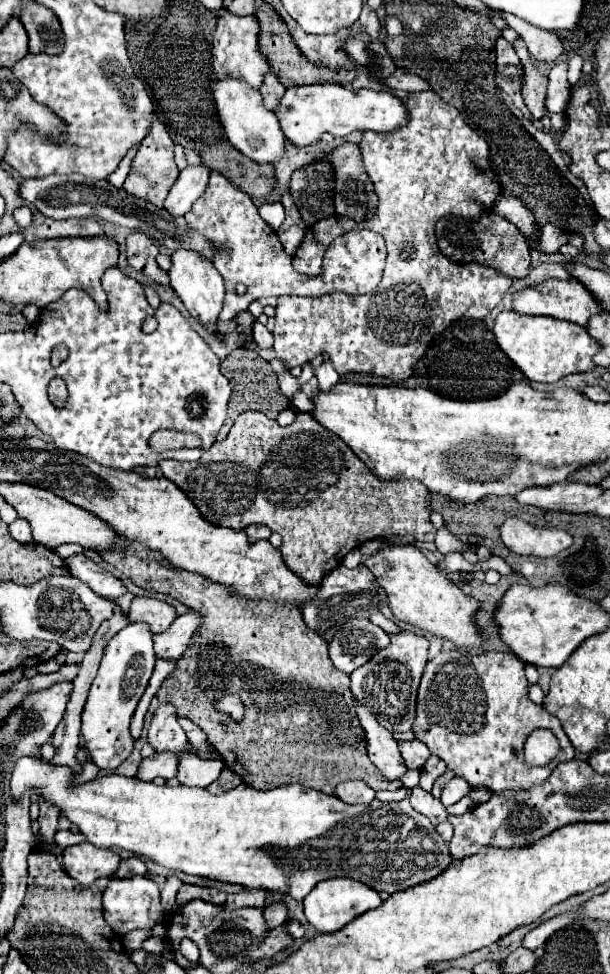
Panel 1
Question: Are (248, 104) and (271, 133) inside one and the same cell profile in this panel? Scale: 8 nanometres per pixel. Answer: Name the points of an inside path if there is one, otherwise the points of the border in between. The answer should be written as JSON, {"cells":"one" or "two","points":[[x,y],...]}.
{"cells":"one","points":[[256,123]]}

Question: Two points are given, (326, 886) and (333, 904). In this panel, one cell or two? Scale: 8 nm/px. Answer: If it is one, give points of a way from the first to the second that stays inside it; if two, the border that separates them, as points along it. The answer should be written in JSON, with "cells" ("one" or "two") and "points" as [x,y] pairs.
{"cells":"one","points":[[331,903]]}

